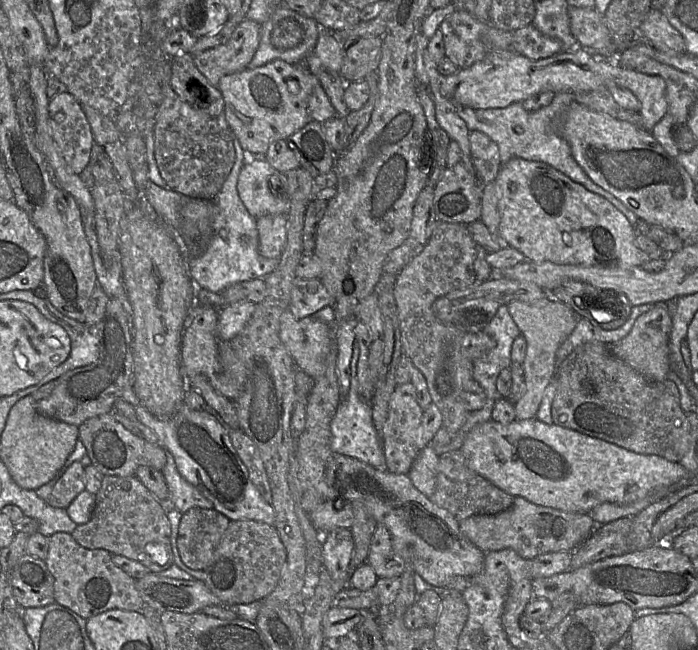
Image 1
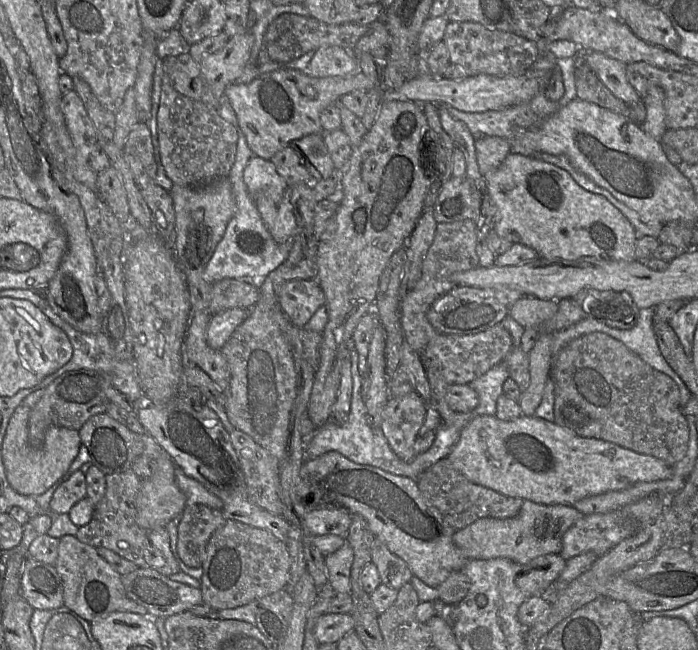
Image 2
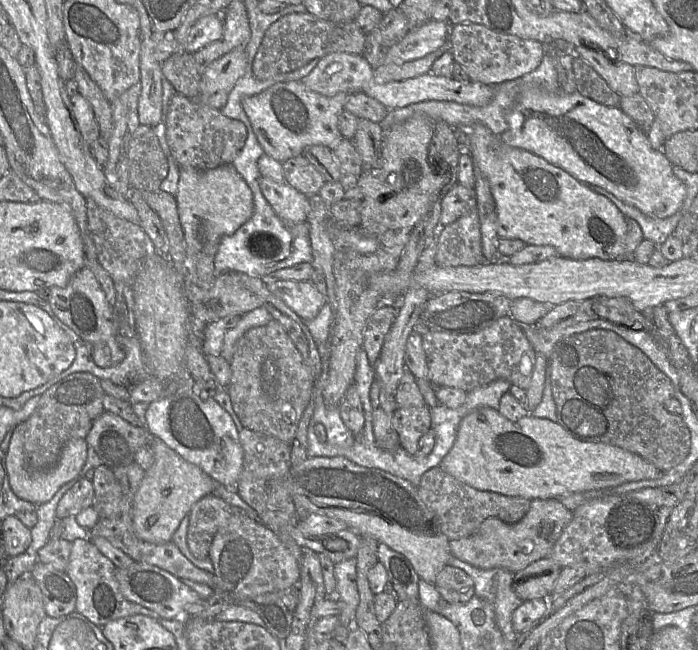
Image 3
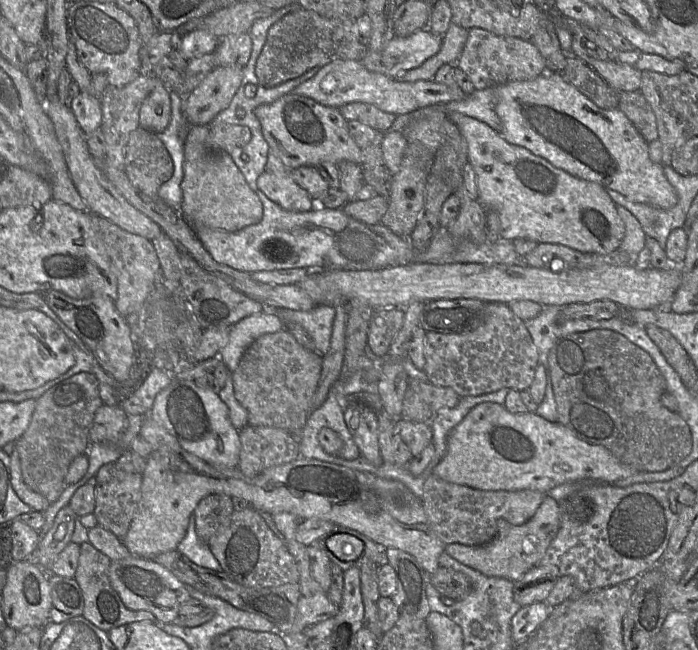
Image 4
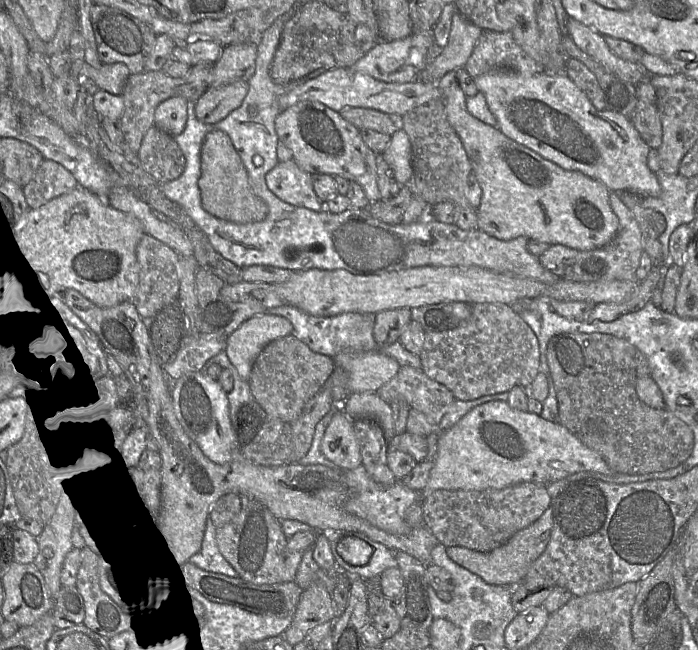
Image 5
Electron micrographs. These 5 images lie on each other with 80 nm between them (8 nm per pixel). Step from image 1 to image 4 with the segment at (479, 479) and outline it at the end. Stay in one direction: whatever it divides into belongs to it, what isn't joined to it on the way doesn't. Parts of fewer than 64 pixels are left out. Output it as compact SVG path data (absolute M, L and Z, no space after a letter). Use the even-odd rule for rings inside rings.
M431 473L423 486L422 503L432 529L446 544L483 545L497 534L497 521L504 519L519 526L533 517L546 494L530 489L480 490L444 481Z

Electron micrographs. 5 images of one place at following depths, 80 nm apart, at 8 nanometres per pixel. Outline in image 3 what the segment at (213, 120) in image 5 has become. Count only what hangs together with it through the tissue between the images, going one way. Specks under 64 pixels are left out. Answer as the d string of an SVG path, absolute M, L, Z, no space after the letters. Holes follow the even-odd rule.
M246 49L228 51L213 61L202 75L200 94L196 101L221 109L237 81L244 75L246 66Z

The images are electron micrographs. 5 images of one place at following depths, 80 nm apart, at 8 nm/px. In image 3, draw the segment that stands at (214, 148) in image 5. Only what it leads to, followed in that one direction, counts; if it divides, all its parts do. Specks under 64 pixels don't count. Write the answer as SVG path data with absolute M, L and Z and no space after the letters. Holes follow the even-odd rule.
M225 164L208 170L181 168L175 198L185 240L186 270L191 275L191 282L201 289L209 289L216 277L214 257L221 239L224 236L232 235L253 215L254 203L252 191L233 164Z

